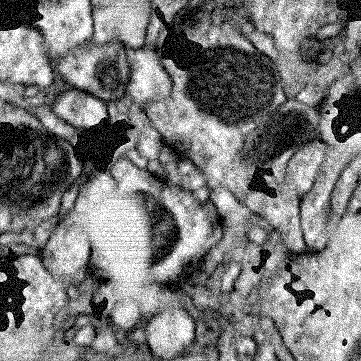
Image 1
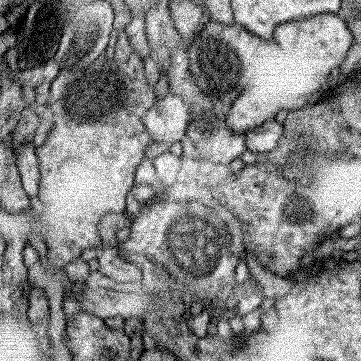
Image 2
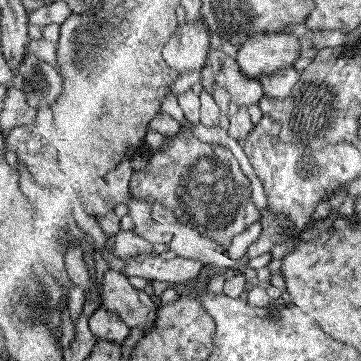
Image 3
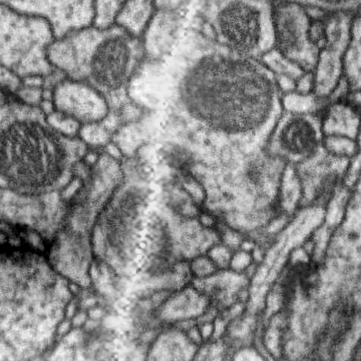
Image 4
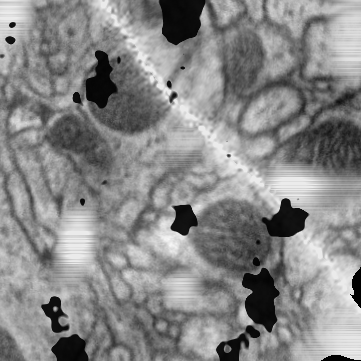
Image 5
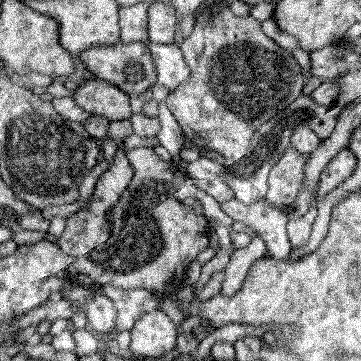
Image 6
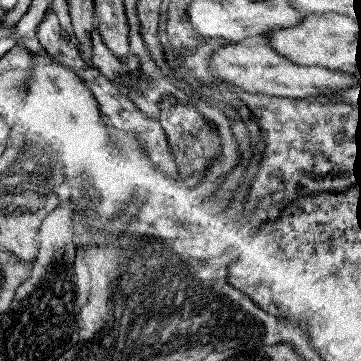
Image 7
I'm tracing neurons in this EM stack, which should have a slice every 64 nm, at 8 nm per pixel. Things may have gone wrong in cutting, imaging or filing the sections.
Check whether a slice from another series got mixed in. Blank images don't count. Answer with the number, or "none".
7

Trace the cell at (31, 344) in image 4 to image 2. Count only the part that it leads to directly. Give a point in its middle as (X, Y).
(326, 316)

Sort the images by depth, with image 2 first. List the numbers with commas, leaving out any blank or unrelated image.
2, 3, 4, 5, 1, 6

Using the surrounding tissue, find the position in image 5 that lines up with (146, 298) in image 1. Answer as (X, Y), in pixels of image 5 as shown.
(230, 298)

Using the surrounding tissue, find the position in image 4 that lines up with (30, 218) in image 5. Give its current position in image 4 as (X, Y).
(327, 223)

